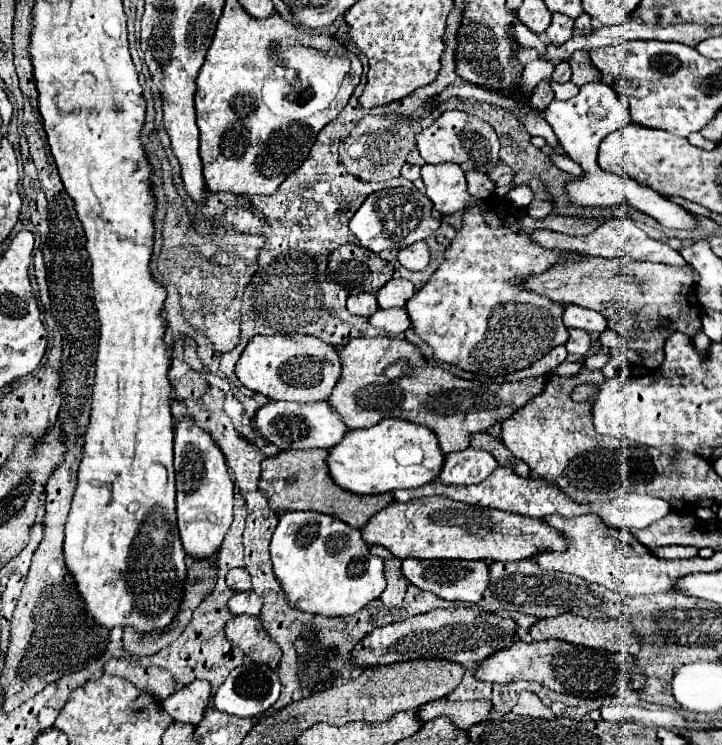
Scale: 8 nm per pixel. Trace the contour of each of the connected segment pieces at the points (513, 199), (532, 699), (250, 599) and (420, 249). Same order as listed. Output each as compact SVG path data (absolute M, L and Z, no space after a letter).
M520 185L520 187L510 189L508 195L506 195L506 203L510 203L510 205L516 207L516 209L528 207L530 201L532 201L532 191L530 191L530 187L526 187L526 185Z
M522 691L518 697L518 703L512 709L520 717L538 717L538 719L552 719L554 713L538 699L538 695L530 691Z
M242 591L242 593L234 593L228 601L228 611L232 615L258 615L262 607L262 599L254 593L254 591Z
M416 241L416 245L410 245L408 249L398 251L398 261L402 267L410 271L420 271L428 265L430 261L430 249L426 241Z

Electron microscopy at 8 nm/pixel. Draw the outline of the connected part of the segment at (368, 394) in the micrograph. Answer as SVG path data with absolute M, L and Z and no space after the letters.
M390 337L352 339L340 353L340 381L328 395L328 405L336 409L348 429L372 427L380 419L406 419L428 427L436 433L440 451L462 451L470 445L470 435L486 431L500 419L506 419L516 409L544 389L546 377L530 377L518 383L480 385L476 381L460 379L440 367L428 365L418 347Z

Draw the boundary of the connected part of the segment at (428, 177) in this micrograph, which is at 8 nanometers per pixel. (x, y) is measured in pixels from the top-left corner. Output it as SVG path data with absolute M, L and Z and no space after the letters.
M456 163L422 165L422 179L426 185L426 195L440 215L452 215L466 207L479 206L483 209L490 228L503 226L503 222L489 209L484 200L478 200L466 191L464 171Z

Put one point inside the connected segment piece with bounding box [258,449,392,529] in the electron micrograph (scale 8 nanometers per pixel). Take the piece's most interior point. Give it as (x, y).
(292, 480)

